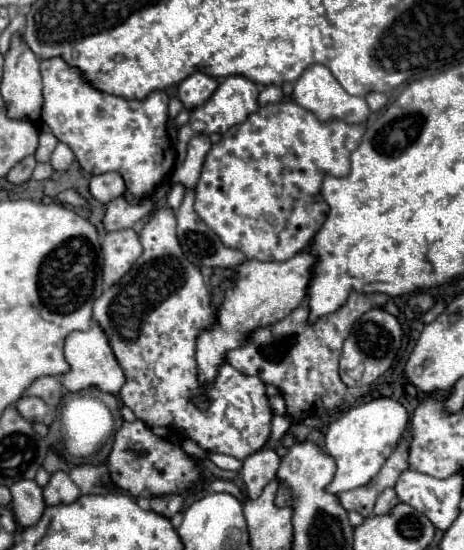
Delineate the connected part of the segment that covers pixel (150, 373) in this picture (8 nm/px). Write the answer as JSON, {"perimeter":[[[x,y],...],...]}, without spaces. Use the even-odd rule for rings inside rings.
{"perimeter":[[[159,206],[153,210],[139,238],[143,244],[143,256],[139,256],[137,264],[133,264],[133,268],[115,286],[107,288],[101,294],[101,298],[97,298],[93,304],[93,318],[109,336],[111,348],[127,376],[127,382],[123,384],[119,396],[123,404],[133,408],[135,416],[143,420],[149,428],[161,426],[181,430],[185,438],[193,440],[207,452],[221,452],[243,460],[251,452],[261,450],[271,436],[273,410],[265,394],[265,382],[257,376],[245,376],[225,362],[219,366],[219,372],[211,384],[199,384],[195,342],[197,336],[209,330],[215,322],[213,306],[209,300],[209,288],[199,268],[189,264],[189,260],[185,260],[185,254],[181,252],[175,234],[175,214],[169,206]],[[199,396],[209,398],[207,410],[201,410],[195,404],[195,398]]]}

